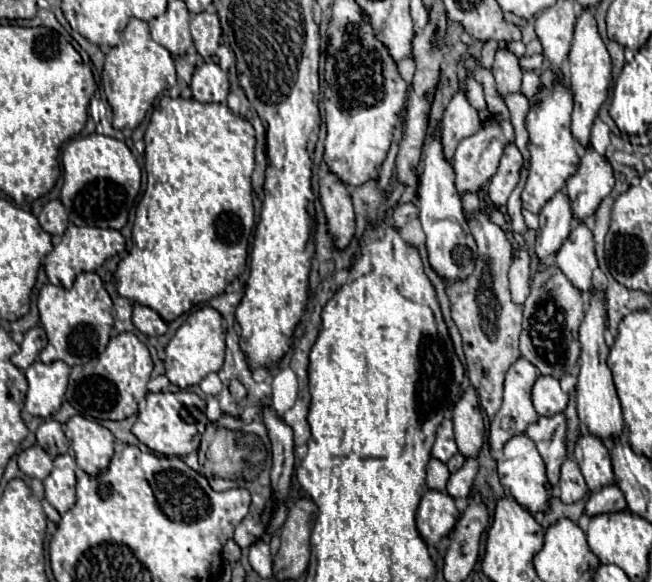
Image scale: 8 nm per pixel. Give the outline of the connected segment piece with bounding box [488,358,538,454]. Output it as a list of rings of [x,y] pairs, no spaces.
[[[518,358],[512,366],[510,366],[510,372],[506,374],[506,382],[504,382],[504,402],[500,406],[500,410],[496,412],[492,424],[490,424],[490,438],[488,438],[488,444],[490,444],[490,450],[494,450],[496,454],[504,448],[504,444],[512,438],[512,436],[518,436],[518,434],[524,434],[526,428],[538,420],[538,414],[534,410],[534,404],[532,404],[532,398],[530,398],[530,392],[532,392],[532,386],[538,378],[538,370],[528,362],[528,360],[522,360]]]

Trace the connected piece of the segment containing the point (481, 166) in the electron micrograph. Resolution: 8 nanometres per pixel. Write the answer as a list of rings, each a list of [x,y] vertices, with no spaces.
[[[494,122],[486,130],[480,130],[476,136],[468,136],[462,140],[454,154],[454,172],[456,172],[456,188],[458,192],[476,192],[478,188],[486,186],[486,182],[494,176],[498,170],[500,156],[506,148],[506,144],[514,142],[514,128],[510,122]]]

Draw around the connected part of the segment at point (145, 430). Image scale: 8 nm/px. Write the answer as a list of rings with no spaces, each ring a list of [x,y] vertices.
[[[158,392],[158,394],[148,394],[144,402],[140,404],[138,418],[132,426],[132,434],[146,444],[150,450],[164,454],[164,456],[186,456],[194,450],[194,436],[198,434],[196,430],[196,420],[188,414],[188,410],[180,404],[176,394],[168,392]]]

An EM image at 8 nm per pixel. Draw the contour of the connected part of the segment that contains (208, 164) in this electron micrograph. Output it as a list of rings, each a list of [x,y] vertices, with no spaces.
[[[164,96],[156,110],[152,112],[150,124],[146,128],[144,134],[144,142],[146,142],[146,176],[148,176],[148,186],[136,206],[136,220],[134,220],[134,230],[132,230],[132,240],[134,240],[134,248],[130,250],[130,254],[120,260],[118,270],[116,270],[116,282],[118,282],[118,294],[144,304],[152,310],[156,310],[160,314],[160,318],[164,322],[172,322],[178,316],[182,316],[184,312],[190,312],[194,306],[208,302],[214,296],[220,296],[224,292],[224,288],[242,274],[244,266],[246,266],[246,256],[248,256],[248,238],[254,226],[254,206],[252,206],[252,184],[250,184],[250,176],[254,172],[254,128],[252,124],[242,118],[240,114],[234,114],[226,104],[200,104],[198,100],[190,98],[190,100],[182,100],[182,98],[168,98]]]

